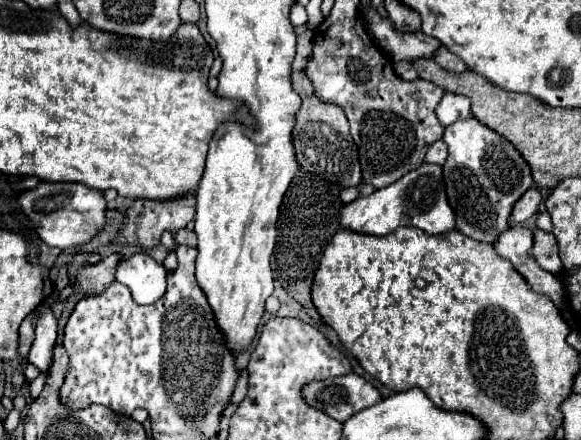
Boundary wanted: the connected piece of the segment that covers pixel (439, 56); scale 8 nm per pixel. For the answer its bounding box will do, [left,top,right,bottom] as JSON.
[433,45,467,73]

